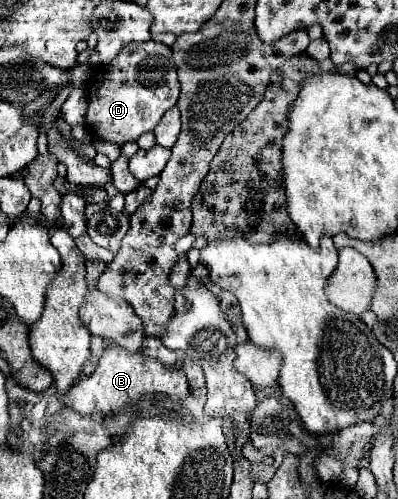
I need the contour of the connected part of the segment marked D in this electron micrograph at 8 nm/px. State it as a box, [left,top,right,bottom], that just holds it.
[86,40,180,146]

